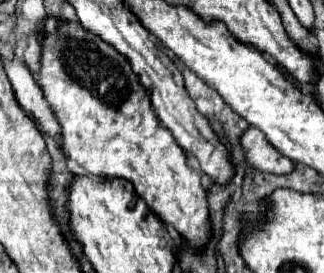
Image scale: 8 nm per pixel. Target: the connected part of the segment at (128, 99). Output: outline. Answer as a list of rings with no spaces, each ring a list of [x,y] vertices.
[[[68,22],[52,34],[42,34],[42,42],[44,50],[40,56],[38,82],[62,128],[62,152],[94,176],[130,182],[146,206],[164,224],[174,226],[190,250],[204,250],[212,238],[212,222],[208,216],[208,200],[202,178],[188,166],[186,154],[174,136],[158,124],[158,118],[150,106],[150,94],[146,94],[146,90],[138,84],[138,78],[134,76],[126,58],[98,36],[86,32],[80,22]]]

